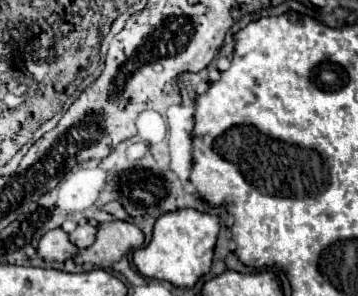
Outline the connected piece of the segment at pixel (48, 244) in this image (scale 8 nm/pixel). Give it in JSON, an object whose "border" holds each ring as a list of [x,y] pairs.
{"border":[[[56,228],[42,236],[38,244],[38,254],[46,262],[64,262],[68,258],[74,258],[78,254],[78,248],[68,240],[68,234],[62,228]]]}

